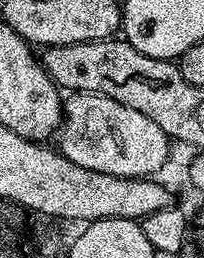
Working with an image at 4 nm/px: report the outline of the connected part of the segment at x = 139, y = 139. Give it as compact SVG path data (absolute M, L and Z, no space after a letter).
M73 92L64 99L61 129L55 135L56 149L71 160L71 164L79 164L79 168L89 168L91 172L101 172L111 176L124 178L148 178L157 176L169 158L171 140L155 124L155 120L147 120L143 112L135 112L135 108L127 108L127 104L119 104L119 100L111 100L102 94L83 94Z

